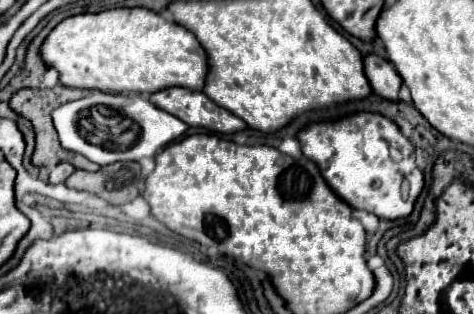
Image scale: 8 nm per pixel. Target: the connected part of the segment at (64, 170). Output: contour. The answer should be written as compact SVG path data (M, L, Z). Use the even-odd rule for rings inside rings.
M68 162L56 164L56 166L52 168L52 172L50 172L50 184L60 184L60 182L64 182L74 170L76 170L76 168L74 168L72 164L68 164Z

